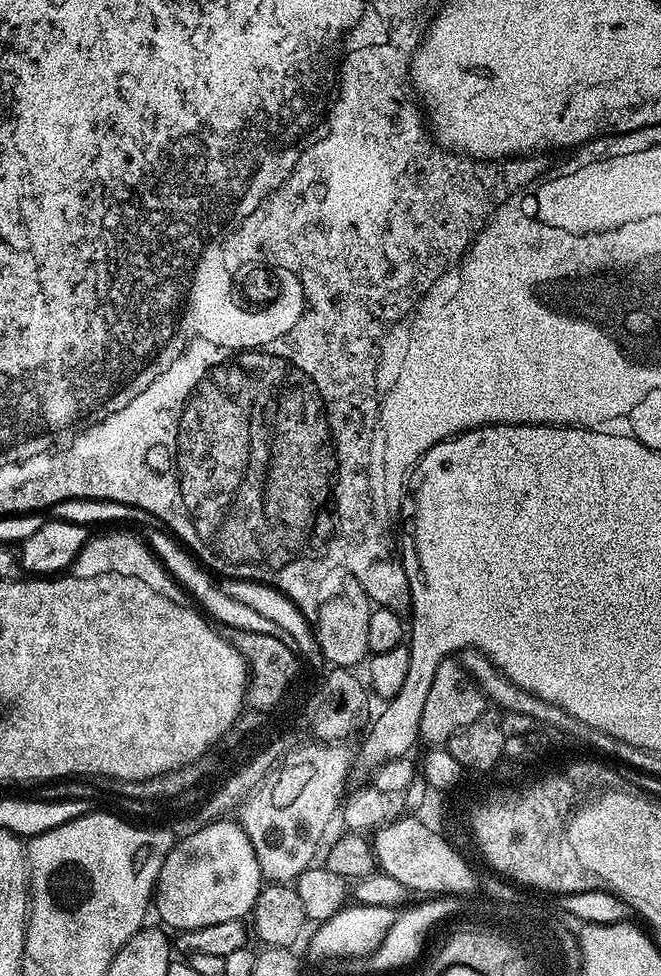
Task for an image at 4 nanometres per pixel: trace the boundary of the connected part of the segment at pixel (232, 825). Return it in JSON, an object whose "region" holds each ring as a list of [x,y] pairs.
{"region":[[[225,818],[187,835],[173,843],[156,879],[154,912],[160,915],[159,923],[165,929],[185,932],[218,922],[244,920],[262,887],[258,857],[246,830],[235,819]]]}

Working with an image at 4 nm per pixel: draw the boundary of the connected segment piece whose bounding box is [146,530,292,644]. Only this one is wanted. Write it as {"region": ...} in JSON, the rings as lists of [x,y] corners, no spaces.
{"region":[[[159,531],[160,532],[152,532],[149,536],[146,536],[146,543],[149,549],[154,553],[156,559],[168,569],[168,573],[172,576],[173,580],[199,605],[203,615],[207,617],[209,621],[215,622],[217,625],[225,624],[225,629],[228,630],[250,630],[254,634],[270,634],[270,638],[278,638],[278,642],[292,644],[290,634],[286,634],[277,623],[270,622],[267,618],[262,618],[262,615],[258,614],[257,611],[243,605],[242,602],[238,602],[237,599],[230,598],[229,595],[224,594],[222,590],[219,589],[217,581],[205,571],[200,561],[197,560],[183,544],[173,539],[167,531]]]}

